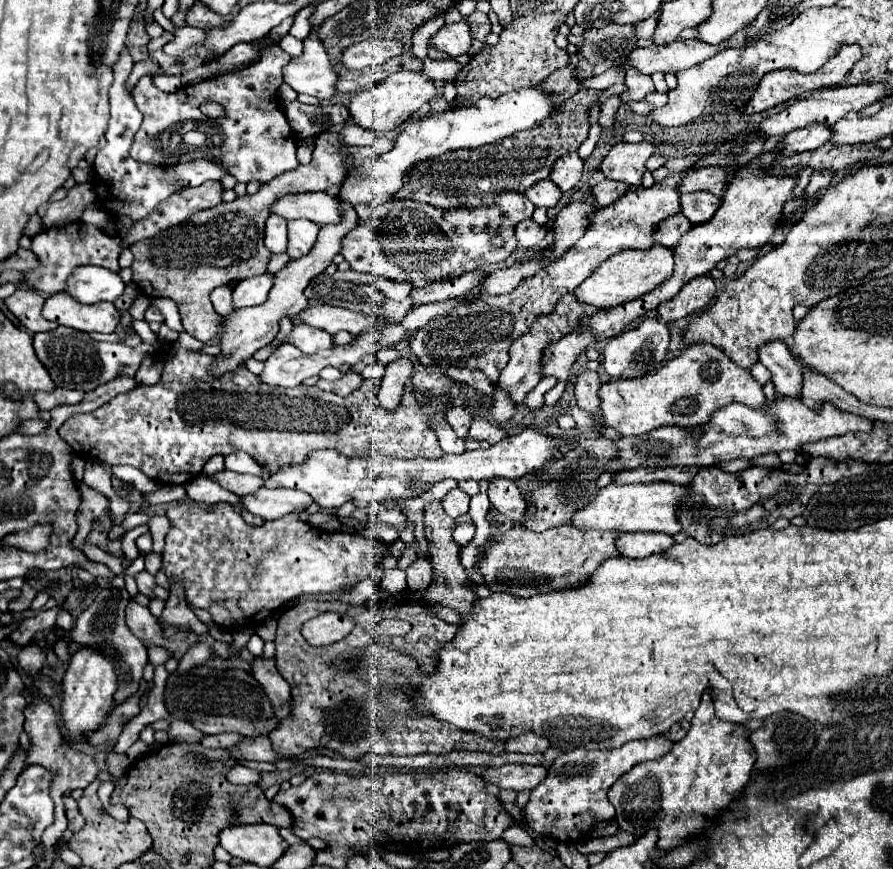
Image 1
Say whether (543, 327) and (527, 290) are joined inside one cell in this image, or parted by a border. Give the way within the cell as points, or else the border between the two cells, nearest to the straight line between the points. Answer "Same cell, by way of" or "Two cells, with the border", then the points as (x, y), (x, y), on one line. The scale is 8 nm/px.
Two cells, with the border (506, 367), (510, 361), (509, 349), (514, 340), (526, 335), (538, 318), (551, 315), (558, 300), (561, 300), (566, 294), (572, 294)

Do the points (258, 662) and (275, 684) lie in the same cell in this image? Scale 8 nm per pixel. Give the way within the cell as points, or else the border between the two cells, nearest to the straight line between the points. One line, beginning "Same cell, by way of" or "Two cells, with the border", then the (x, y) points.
Same cell, by way of (261, 676)

